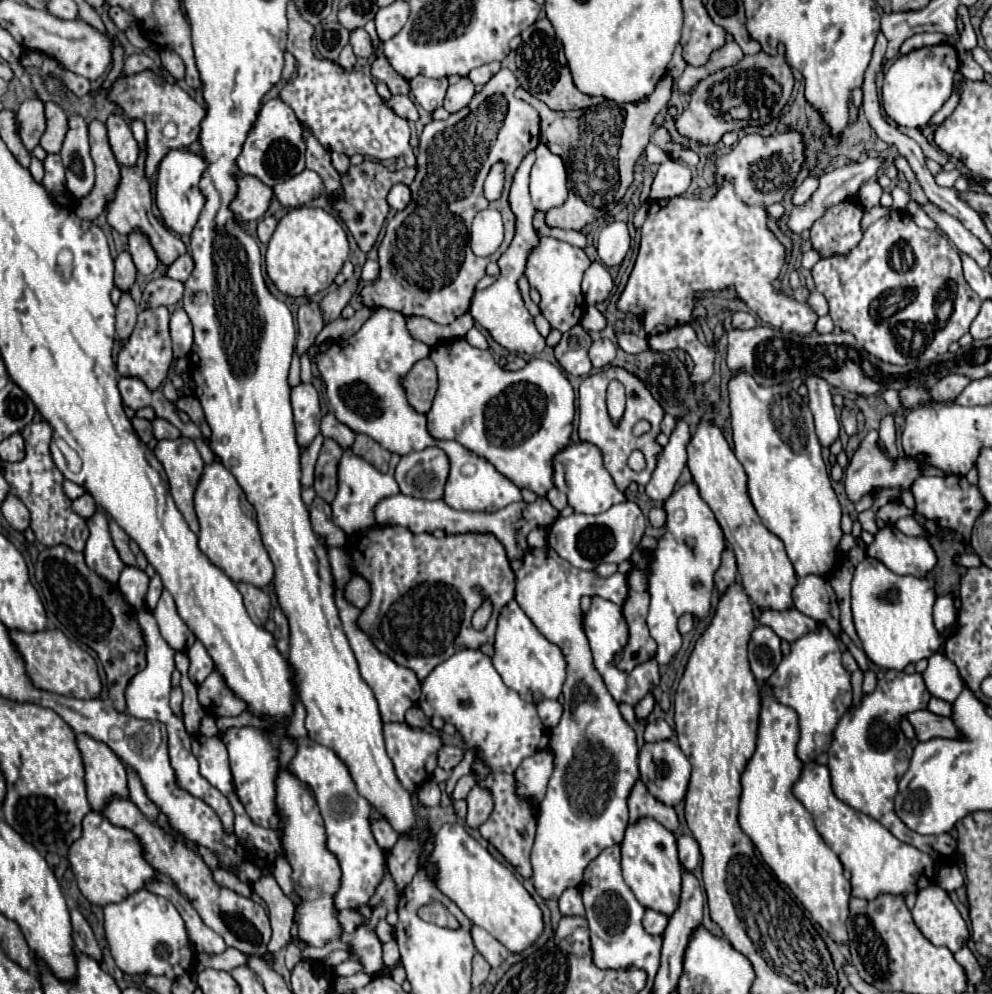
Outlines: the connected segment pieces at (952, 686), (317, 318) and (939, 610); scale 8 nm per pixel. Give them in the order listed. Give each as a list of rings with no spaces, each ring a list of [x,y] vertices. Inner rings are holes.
[[[935,653],[927,661],[929,665],[923,673],[923,679],[929,693],[933,697],[953,703],[953,699],[957,699],[957,695],[963,689],[961,677],[957,675],[957,667],[953,667],[953,663],[949,663],[949,659],[945,659],[943,653]]]
[[[307,303],[299,307],[299,333],[297,333],[297,353],[303,355],[315,341],[315,337],[319,335],[319,331],[323,329],[323,319],[317,311],[317,303]]]
[[[953,595],[937,597],[935,607],[933,607],[933,619],[935,619],[935,627],[937,627],[939,633],[943,633],[947,627],[951,627],[955,623],[955,601],[953,601]]]

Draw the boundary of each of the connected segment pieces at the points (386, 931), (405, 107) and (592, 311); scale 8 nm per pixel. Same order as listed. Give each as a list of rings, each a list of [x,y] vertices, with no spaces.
[[[379,919],[379,923],[377,923],[377,937],[383,943],[387,943],[387,941],[391,941],[394,938],[394,928],[385,919]]]
[[[393,95],[393,97],[387,101],[387,105],[389,105],[399,117],[403,117],[403,119],[407,119],[407,121],[417,121],[417,119],[419,119],[417,107],[415,107],[415,103],[411,101],[411,97],[407,97],[407,95]]]
[[[587,305],[585,309],[585,315],[581,319],[581,325],[587,329],[587,331],[601,331],[605,327],[605,317],[597,311],[595,305]]]

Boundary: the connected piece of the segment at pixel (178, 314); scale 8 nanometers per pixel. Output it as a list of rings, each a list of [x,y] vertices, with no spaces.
[[[177,309],[171,315],[169,329],[171,329],[171,341],[173,341],[173,359],[185,357],[193,345],[193,329],[191,329],[191,321],[183,309]]]

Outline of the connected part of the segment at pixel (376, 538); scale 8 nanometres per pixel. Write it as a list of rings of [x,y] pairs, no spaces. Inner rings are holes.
[[[369,527],[349,537],[345,547],[353,559],[355,573],[371,585],[371,603],[359,617],[361,629],[373,639],[381,653],[415,671],[419,681],[423,681],[439,663],[455,655],[459,649],[479,649],[485,643],[493,643],[497,617],[505,603],[509,603],[515,595],[513,569],[503,545],[491,533],[459,533],[437,539],[431,533],[415,535],[403,527]],[[485,599],[493,605],[493,613],[487,627],[483,631],[475,631],[471,627],[471,617]]]

